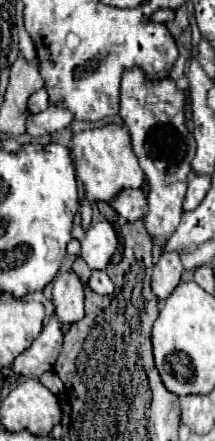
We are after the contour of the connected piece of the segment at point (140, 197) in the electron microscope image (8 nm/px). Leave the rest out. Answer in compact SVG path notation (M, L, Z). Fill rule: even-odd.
M126 188L126 190L122 190L122 192L116 196L116 200L112 202L112 206L114 206L114 210L116 210L122 218L126 218L128 222L136 222L136 220L144 218L144 216L146 216L146 210L148 210L146 194L144 194L140 188L136 188L136 190Z

